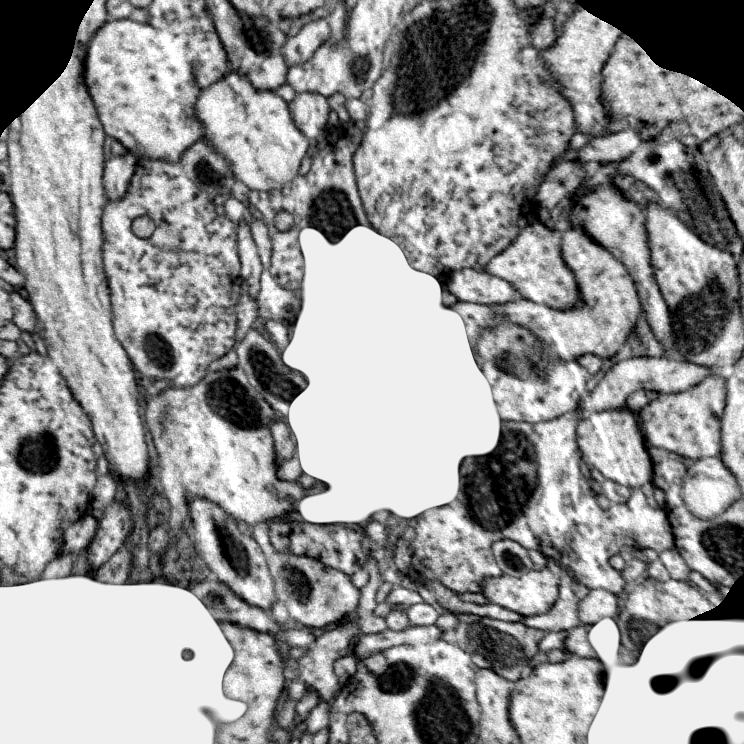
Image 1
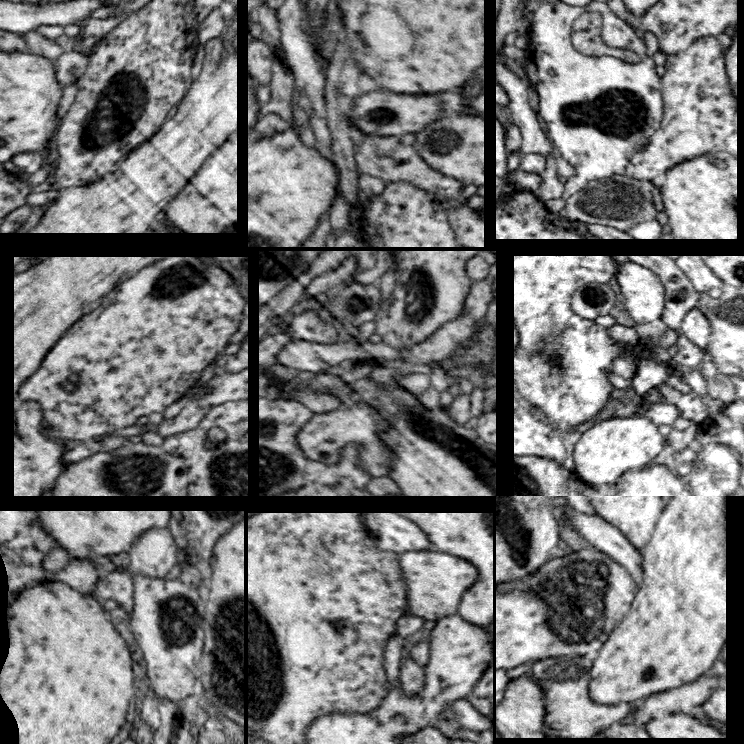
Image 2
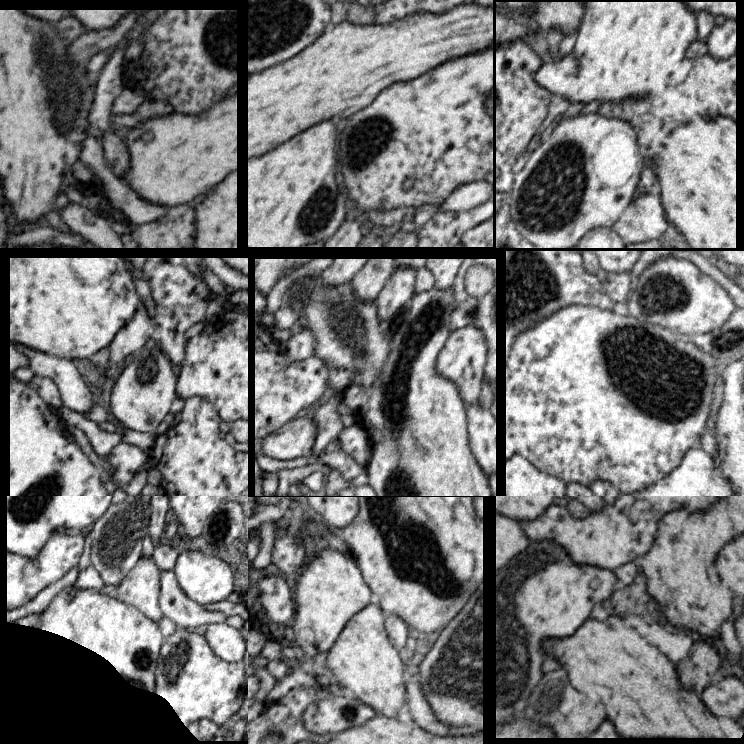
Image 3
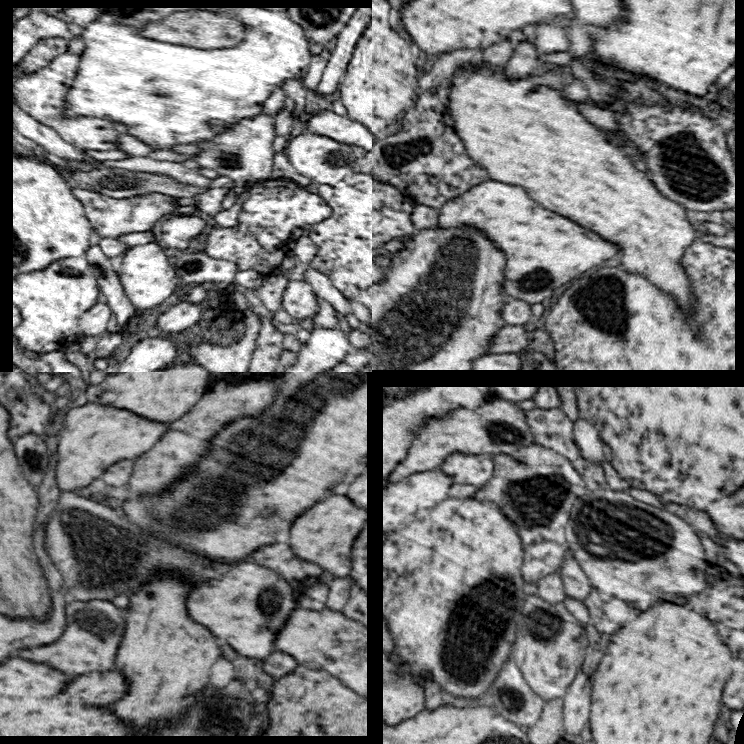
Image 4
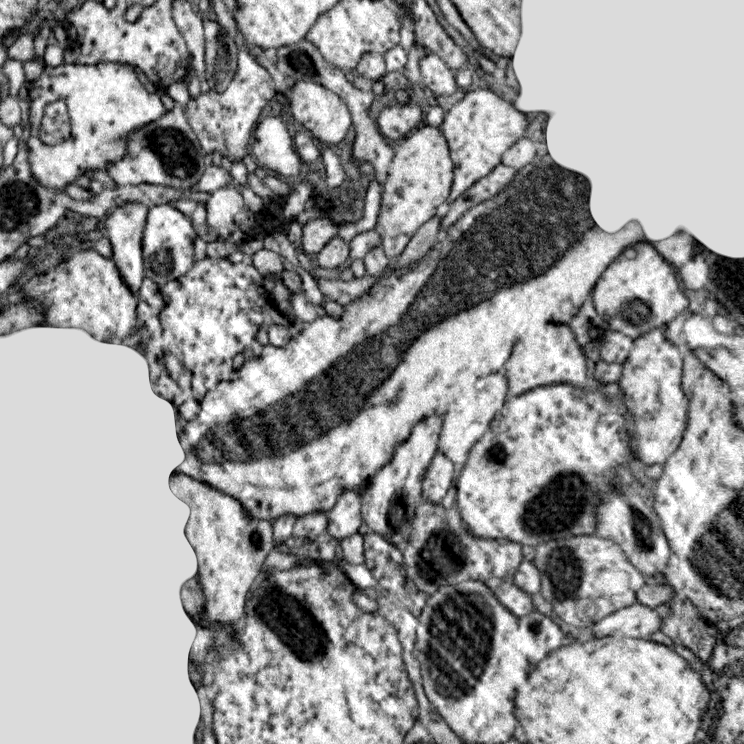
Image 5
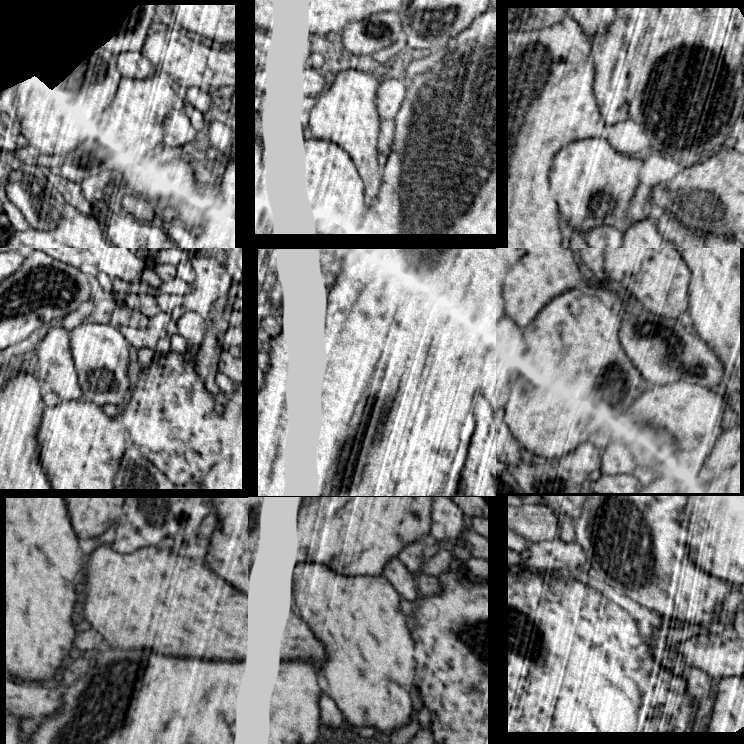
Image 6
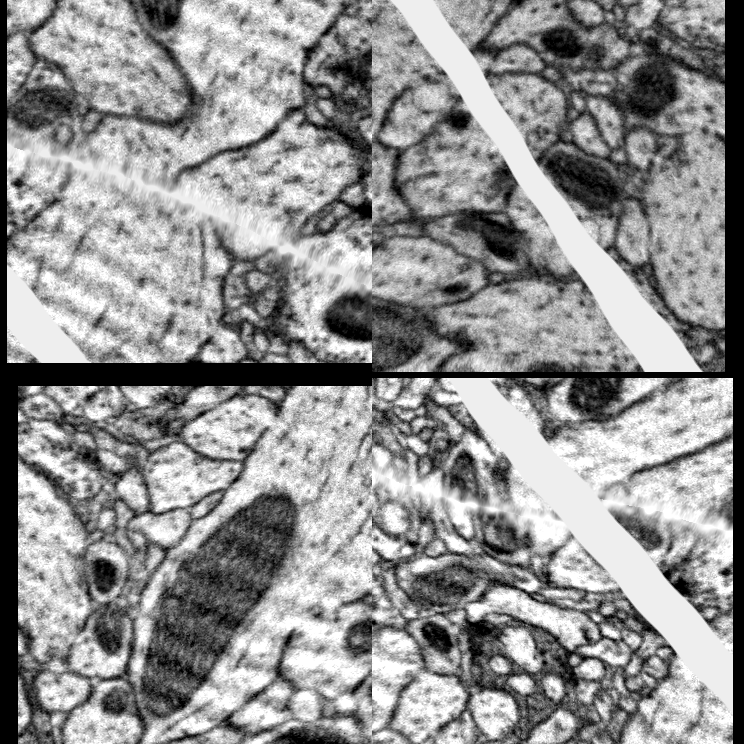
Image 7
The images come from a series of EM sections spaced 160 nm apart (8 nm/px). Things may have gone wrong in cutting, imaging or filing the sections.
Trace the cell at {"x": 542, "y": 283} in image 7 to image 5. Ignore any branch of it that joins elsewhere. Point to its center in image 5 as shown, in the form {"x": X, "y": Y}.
{"x": 709, "y": 495}

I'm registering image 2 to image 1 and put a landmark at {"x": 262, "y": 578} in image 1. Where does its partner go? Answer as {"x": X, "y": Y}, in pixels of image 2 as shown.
{"x": 400, "y": 121}

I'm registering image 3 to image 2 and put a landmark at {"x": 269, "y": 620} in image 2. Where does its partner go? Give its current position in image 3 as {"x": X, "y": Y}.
{"x": 623, "y": 389}

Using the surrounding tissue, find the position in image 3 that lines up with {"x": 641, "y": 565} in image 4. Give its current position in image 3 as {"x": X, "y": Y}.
{"x": 599, "y": 167}

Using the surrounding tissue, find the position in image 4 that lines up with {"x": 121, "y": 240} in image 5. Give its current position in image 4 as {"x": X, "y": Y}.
{"x": 323, "y": 120}

